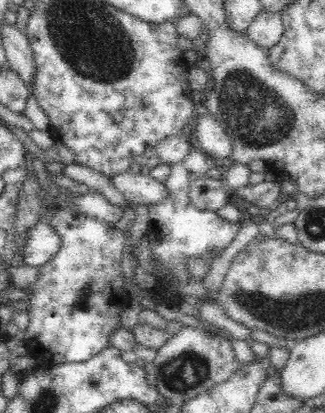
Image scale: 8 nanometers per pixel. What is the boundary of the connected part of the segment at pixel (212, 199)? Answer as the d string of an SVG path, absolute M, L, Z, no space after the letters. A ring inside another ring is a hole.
M208 175L196 179L190 184L190 201L198 210L218 211L230 200L230 190L223 180L217 180Z

